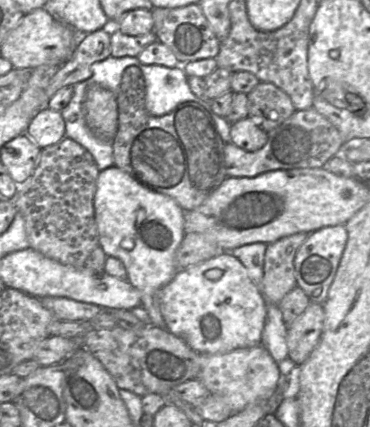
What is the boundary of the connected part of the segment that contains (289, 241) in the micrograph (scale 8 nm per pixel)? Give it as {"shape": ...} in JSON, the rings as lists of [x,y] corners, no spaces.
{"shape":[[[296,233],[267,244],[260,286],[266,301],[277,305],[297,286],[294,258],[309,234],[311,233]]]}

